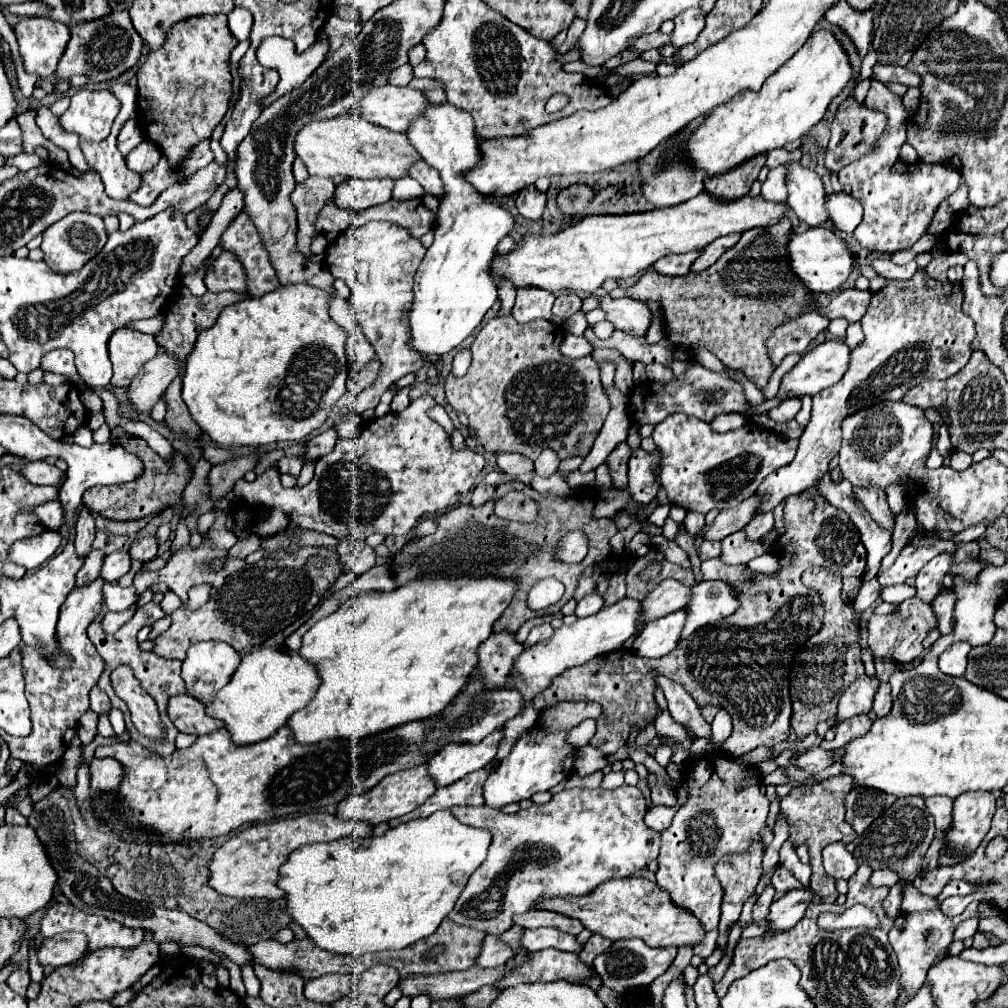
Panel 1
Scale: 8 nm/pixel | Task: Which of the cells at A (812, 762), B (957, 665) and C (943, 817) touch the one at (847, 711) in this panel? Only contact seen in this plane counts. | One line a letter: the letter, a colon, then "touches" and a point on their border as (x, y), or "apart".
A: apart
B: apart
C: apart

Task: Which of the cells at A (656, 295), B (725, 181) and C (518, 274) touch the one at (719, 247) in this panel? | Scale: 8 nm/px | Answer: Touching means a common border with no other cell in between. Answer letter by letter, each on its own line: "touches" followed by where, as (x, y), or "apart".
A: touches (717, 259)
B: apart
C: touches (718, 238)

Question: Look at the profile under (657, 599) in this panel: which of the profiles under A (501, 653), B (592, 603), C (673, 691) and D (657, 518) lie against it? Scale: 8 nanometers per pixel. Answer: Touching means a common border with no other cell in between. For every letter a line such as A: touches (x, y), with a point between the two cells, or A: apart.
A: apart
B: apart
C: apart
D: apart

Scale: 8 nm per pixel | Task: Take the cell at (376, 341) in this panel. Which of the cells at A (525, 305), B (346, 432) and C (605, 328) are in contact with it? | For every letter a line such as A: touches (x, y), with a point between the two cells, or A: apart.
A: apart
B: touches (349, 414)
C: apart

